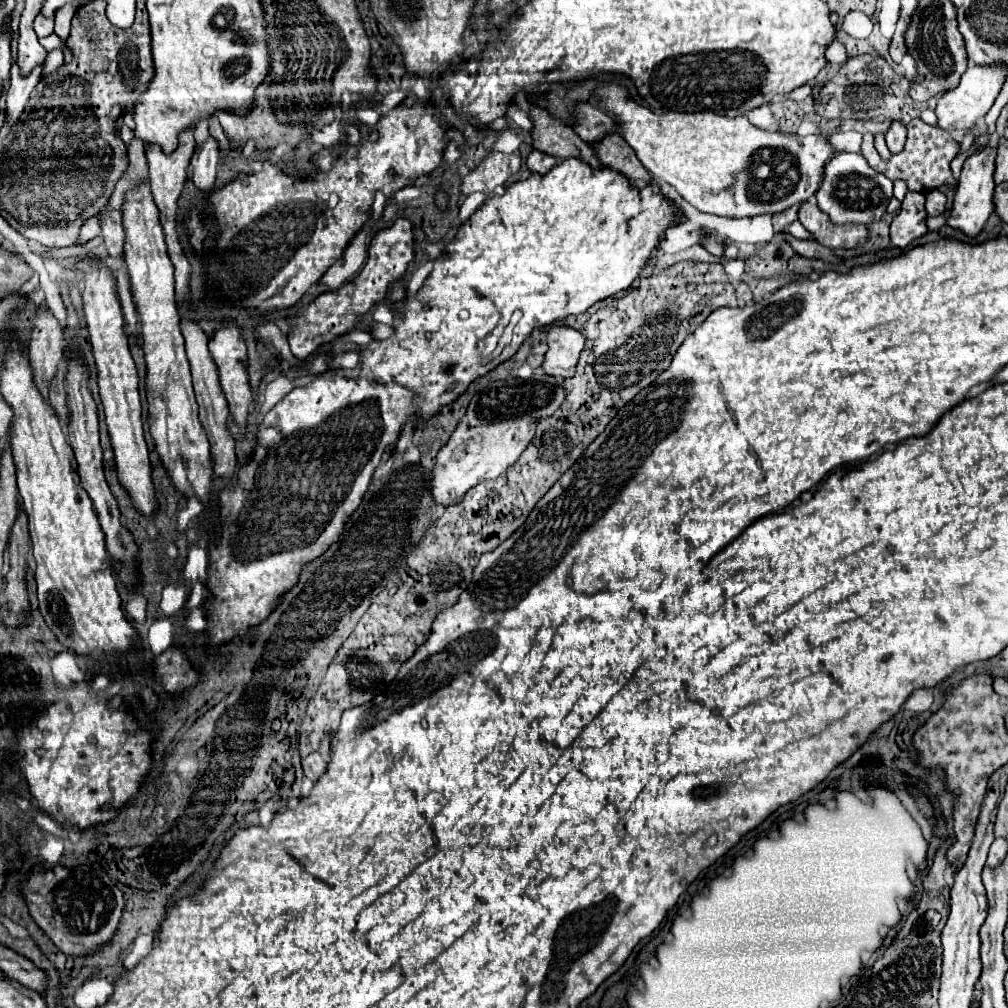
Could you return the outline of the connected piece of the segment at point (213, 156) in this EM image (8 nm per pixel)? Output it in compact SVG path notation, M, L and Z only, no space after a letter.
M212 136L194 152L192 156L192 166L194 166L194 176L192 182L200 192L212 192L216 184L216 172L218 172L218 162L220 162L220 150L218 144Z

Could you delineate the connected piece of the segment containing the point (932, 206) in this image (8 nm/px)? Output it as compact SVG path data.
M938 188L924 192L924 196L926 196L926 212L928 212L928 216L936 216L936 214L946 210L946 196Z

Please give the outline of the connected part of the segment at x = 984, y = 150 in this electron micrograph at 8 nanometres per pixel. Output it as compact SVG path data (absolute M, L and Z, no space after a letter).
M986 144L986 146L978 148L972 156L968 156L966 162L964 162L948 224L952 228L962 230L968 236L976 236L984 228L988 216L994 212L994 204L992 204L992 192L994 192L994 186L996 186L994 184L994 160L996 160L996 146Z

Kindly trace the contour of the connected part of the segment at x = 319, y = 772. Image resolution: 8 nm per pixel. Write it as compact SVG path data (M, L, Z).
M312 752L310 756L306 756L304 760L302 760L302 768L304 768L304 774L306 774L306 778L310 778L312 782L316 782L320 776L324 776L324 772L326 772L326 760L318 754L318 752Z

